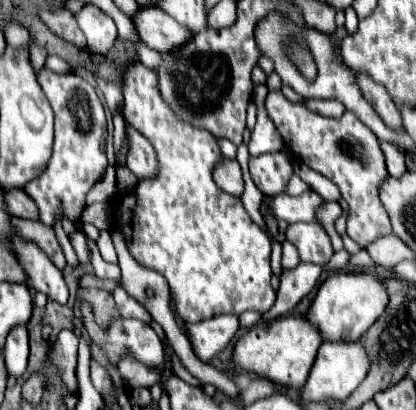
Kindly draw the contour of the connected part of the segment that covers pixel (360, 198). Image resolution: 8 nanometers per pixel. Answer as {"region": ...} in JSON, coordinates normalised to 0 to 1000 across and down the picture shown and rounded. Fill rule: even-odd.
{"region":[[[656,220],[642,229],[637,268],[671,317],[685,356],[743,410],[772,420],[815,454],[844,507],[834,571],[868,600],[930,576],[940,566],[940,532],[911,488],[911,459],[935,434],[935,420],[911,337],[873,302],[863,302],[844,273],[829,273],[820,293],[776,288],[762,273],[748,273],[738,259],[695,249],[675,224]]]}

